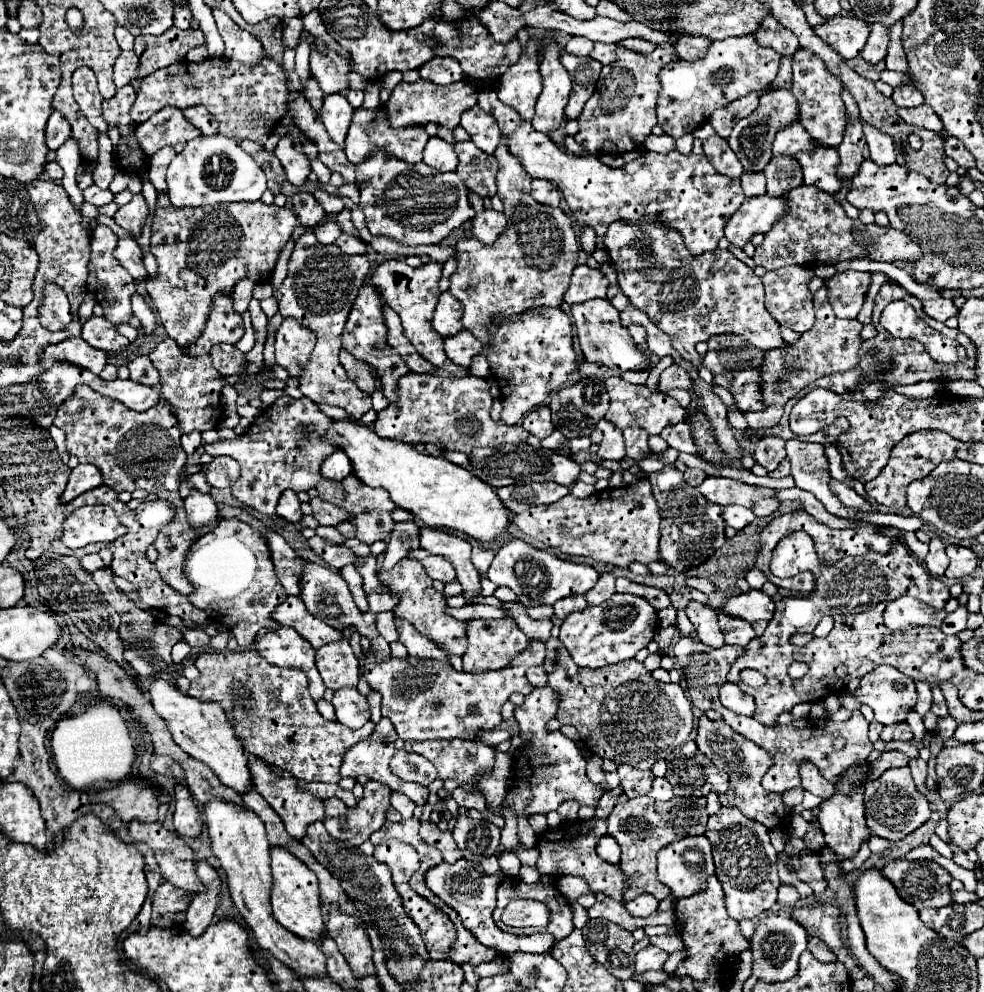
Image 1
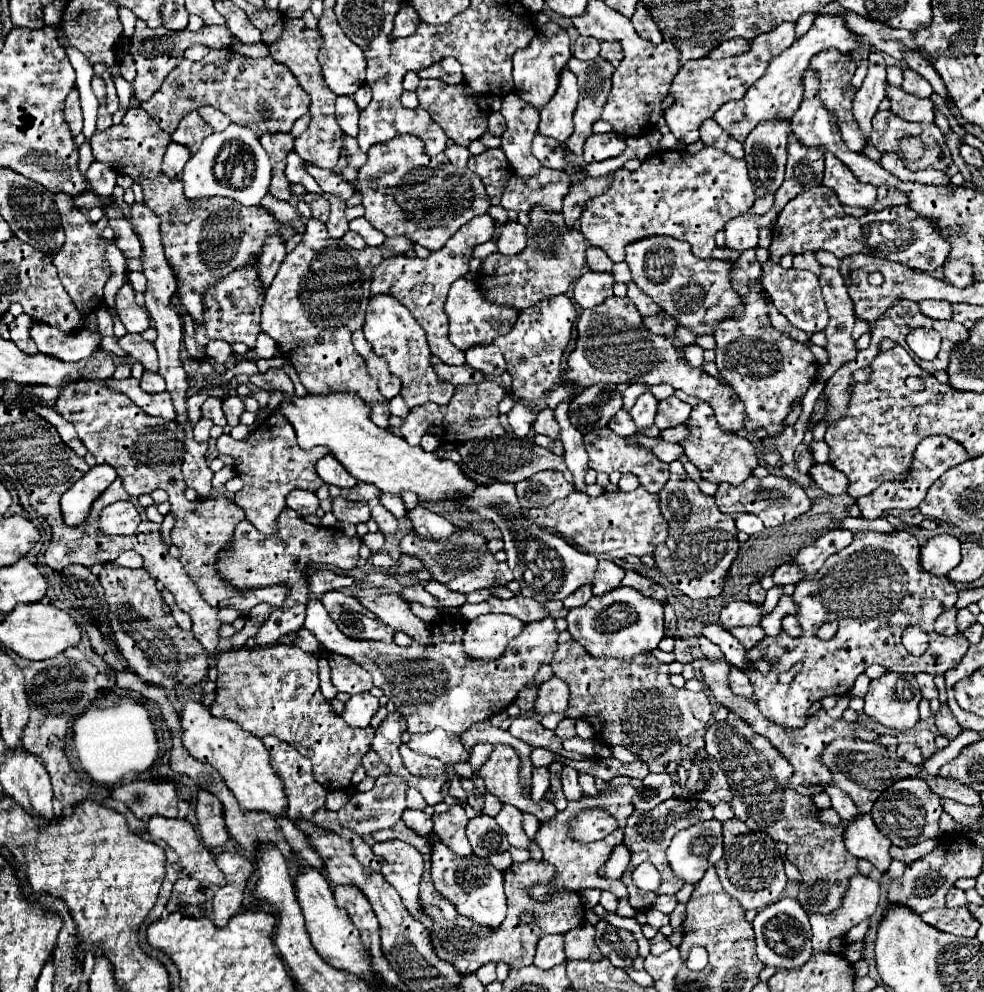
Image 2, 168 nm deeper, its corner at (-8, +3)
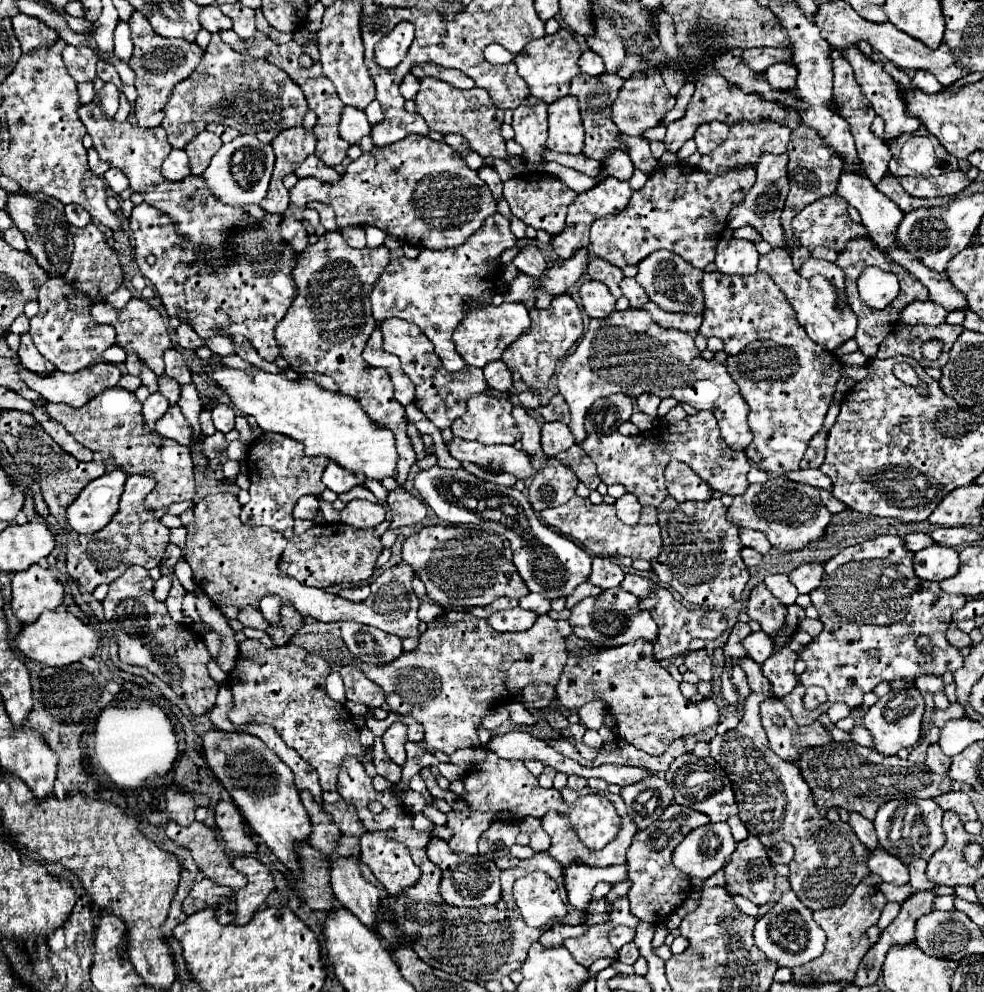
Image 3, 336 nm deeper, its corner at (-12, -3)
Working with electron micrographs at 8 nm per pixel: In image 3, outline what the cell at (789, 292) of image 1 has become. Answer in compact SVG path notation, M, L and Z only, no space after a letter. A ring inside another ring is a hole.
M772 249L772 253L762 255L760 263L758 263L758 269L768 273L772 277L772 281L780 287L780 291L786 295L788 303L792 305L792 309L796 313L798 325L804 327L804 331L808 333L808 337L814 343L818 343L824 349L832 351L838 345L842 345L844 341L854 337L854 333L856 333L856 315L854 315L854 311L850 307L840 309L836 305L834 287L824 277L816 275L816 277L804 279L802 275L798 275L798 271L792 267L792 257L788 255L786 249Z

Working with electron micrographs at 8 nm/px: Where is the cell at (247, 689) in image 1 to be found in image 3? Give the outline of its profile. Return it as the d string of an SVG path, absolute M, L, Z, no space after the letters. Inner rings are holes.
M246 639L238 645L238 659L236 667L228 675L228 687L234 697L234 707L228 713L228 719L234 725L272 725L276 733L284 739L286 745L298 751L304 761L308 761L320 775L320 785L324 791L338 791L338 773L344 757L360 757L360 763L372 761L372 749L366 749L358 739L358 727L350 711L342 705L332 701L324 691L326 675L330 673L330 665L318 657L302 649L300 645L288 643L282 647L268 649L264 643L256 639Z

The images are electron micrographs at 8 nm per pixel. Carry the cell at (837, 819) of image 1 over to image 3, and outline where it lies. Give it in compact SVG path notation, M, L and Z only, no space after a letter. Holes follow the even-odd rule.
M876 847L868 857L868 867L872 873L880 875L882 881L902 885L908 883L908 867L902 861L896 861L890 853L884 853L884 849Z

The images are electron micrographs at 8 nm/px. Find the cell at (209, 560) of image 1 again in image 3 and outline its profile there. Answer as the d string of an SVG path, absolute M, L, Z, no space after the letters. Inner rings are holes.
M324 523L308 529L302 535L294 535L288 539L288 547L280 557L280 573L298 579L304 585L312 587L328 587L328 585L358 585L372 577L376 569L376 559L382 553L380 539L372 533L372 529L354 529L342 523Z

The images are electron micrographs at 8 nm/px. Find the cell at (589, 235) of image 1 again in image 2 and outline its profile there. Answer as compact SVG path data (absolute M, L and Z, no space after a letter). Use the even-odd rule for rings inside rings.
M588 247L588 251L586 251L586 265L592 271L598 271L598 273L612 273L612 267L614 267L610 257L598 247Z

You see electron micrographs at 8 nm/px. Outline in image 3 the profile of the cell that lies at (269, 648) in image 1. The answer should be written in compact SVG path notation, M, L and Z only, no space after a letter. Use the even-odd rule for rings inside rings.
M332 671L330 675L328 675L328 685L326 685L326 693L328 693L328 697L332 697L334 701L338 701L338 703L344 703L346 701L346 697L344 697L344 685L342 685L342 677L336 673L336 671Z

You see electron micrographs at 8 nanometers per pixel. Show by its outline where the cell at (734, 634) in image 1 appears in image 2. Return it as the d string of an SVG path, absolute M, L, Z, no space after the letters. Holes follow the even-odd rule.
M754 625L754 627L736 627L736 629L732 629L730 633L732 633L746 649L756 647L756 645L766 637L766 633L764 633L764 629L762 629L760 625Z

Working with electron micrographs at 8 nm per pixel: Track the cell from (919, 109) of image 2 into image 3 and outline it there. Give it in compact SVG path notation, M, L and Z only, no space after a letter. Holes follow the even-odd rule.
M850 47L850 49L842 49L844 51L844 57L850 61L850 65L854 67L854 75L856 75L856 81L860 83L864 95L868 97L870 105L874 107L874 111L884 119L886 123L886 131L884 131L884 139L894 139L896 135L900 133L914 133L918 131L922 125L920 121L916 121L914 117L908 115L908 107L906 107L906 101L904 101L904 93L900 89L900 85L888 75L884 73L884 69L872 61L872 59L866 59L858 47Z

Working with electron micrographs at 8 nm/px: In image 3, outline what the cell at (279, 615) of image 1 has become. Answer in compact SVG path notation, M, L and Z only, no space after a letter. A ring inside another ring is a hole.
M444 611L420 635L418 647L414 651L402 653L396 661L390 661L384 665L364 665L364 661L356 661L356 659L354 659L354 665L370 681L378 683L384 689L390 711L402 717L416 719L424 727L424 741L434 751L444 751L446 755L452 755L456 749L476 747L478 727L482 719L490 711L514 701L528 683L544 681L548 685L556 685L560 679L562 667L566 665L566 659L568 659L566 639L558 633L556 621L550 619L548 615L540 615L534 627L528 631L500 633L500 631L494 631L490 625L486 625L484 619L478 619L470 613Z

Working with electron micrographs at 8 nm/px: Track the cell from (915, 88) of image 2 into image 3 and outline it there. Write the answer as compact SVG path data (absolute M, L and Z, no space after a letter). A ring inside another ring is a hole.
M916 71L916 75L912 77L912 85L924 93L940 93L944 87L936 81L936 77L928 71Z

